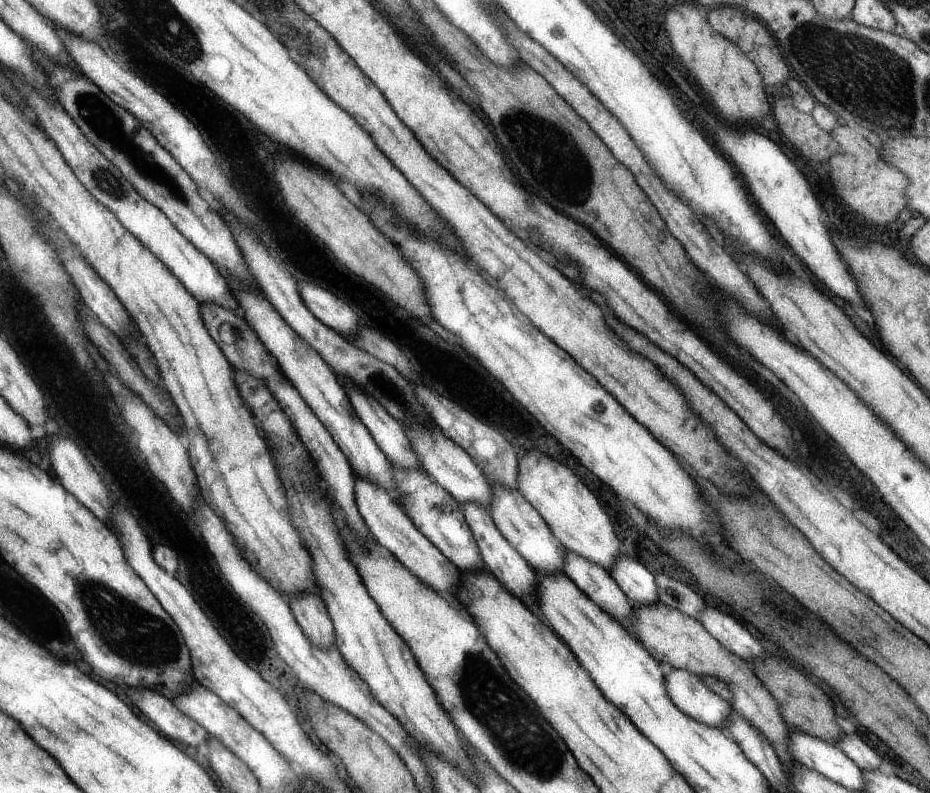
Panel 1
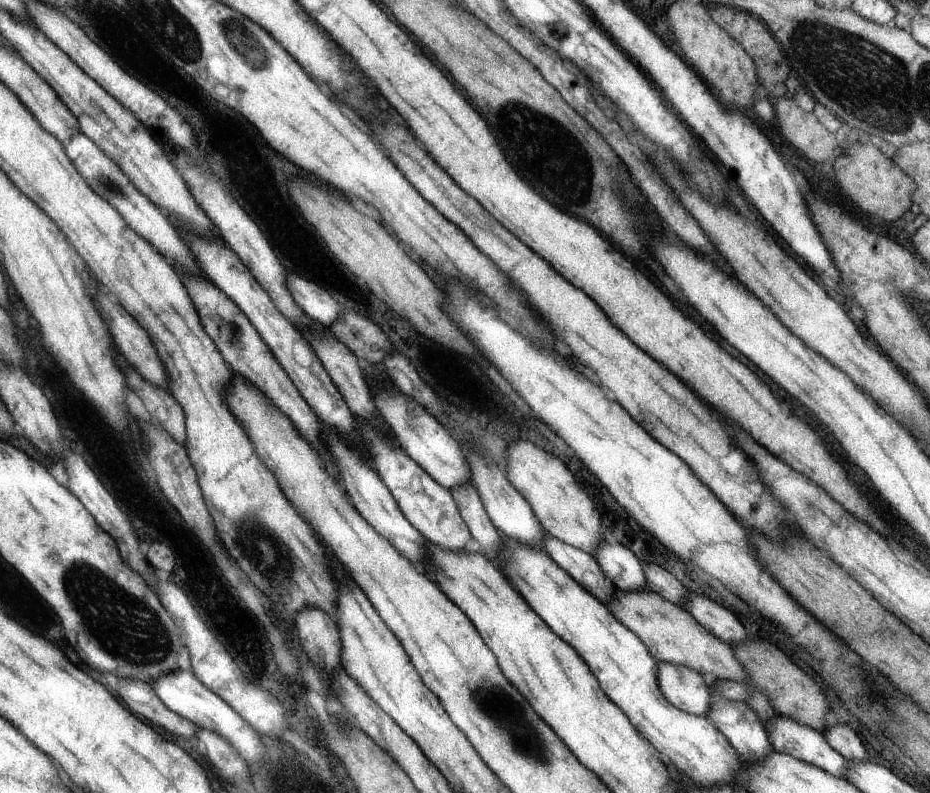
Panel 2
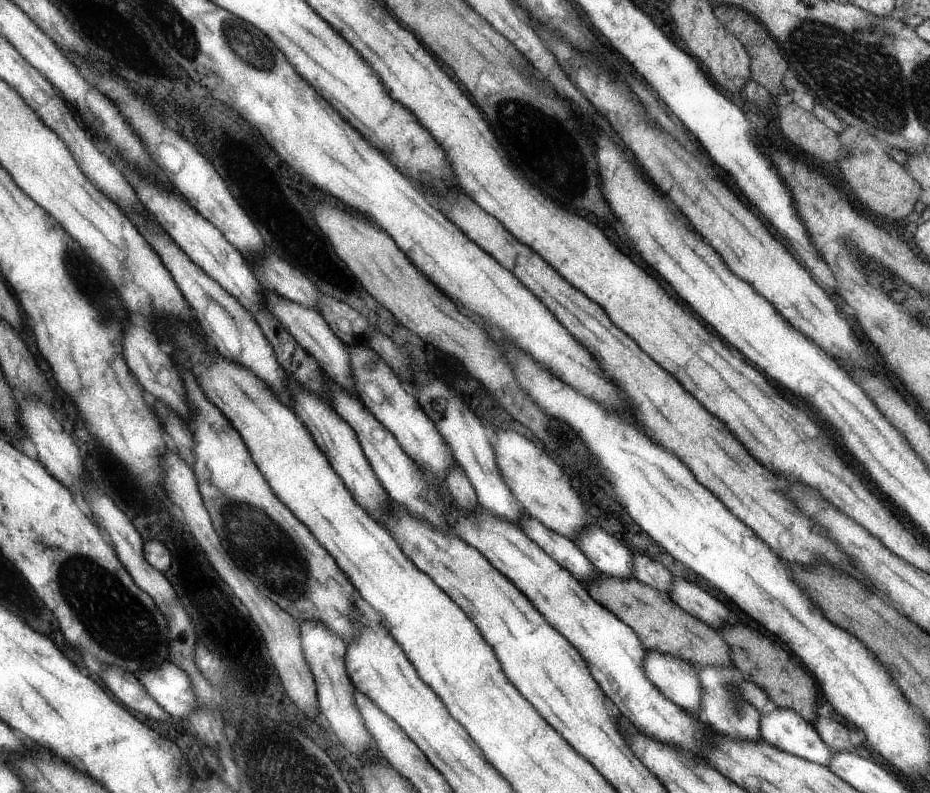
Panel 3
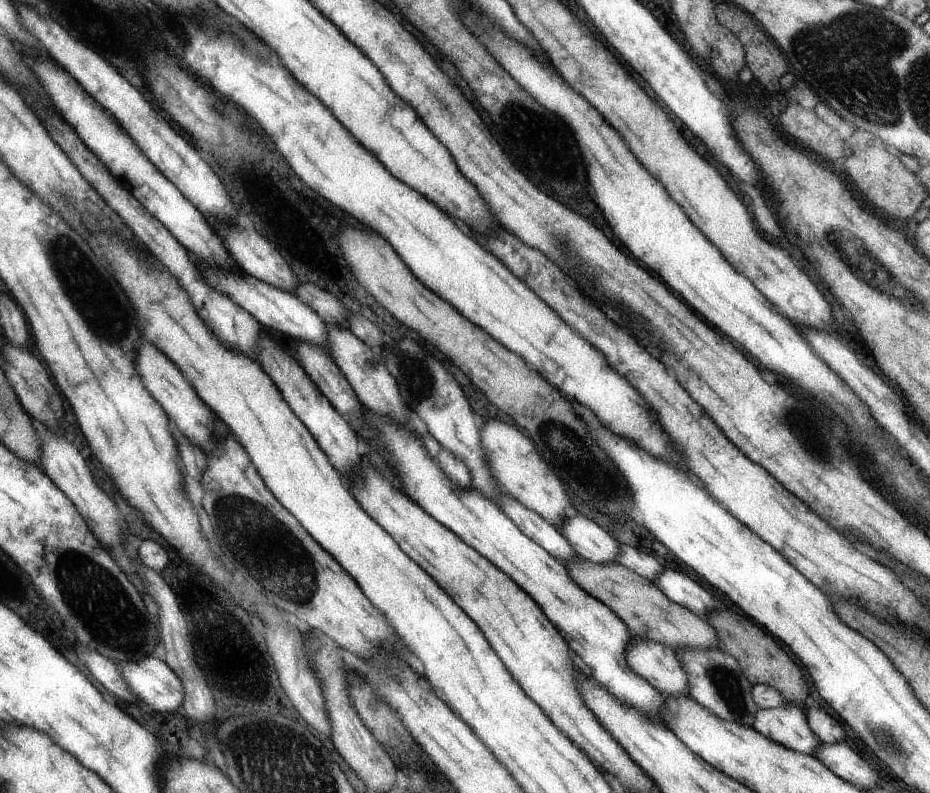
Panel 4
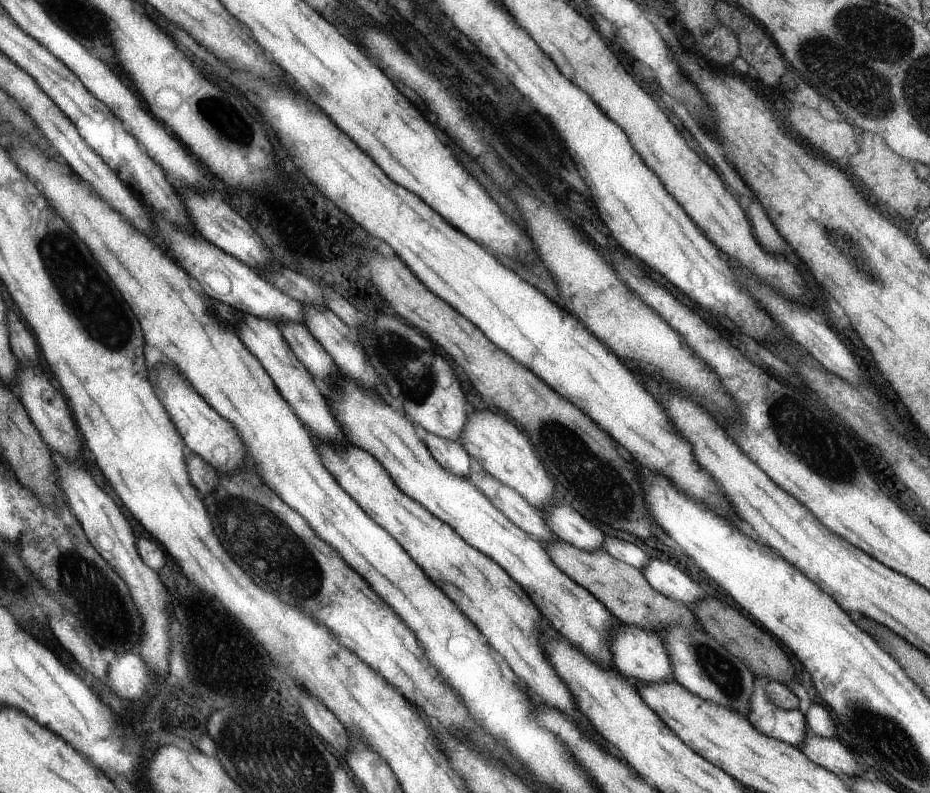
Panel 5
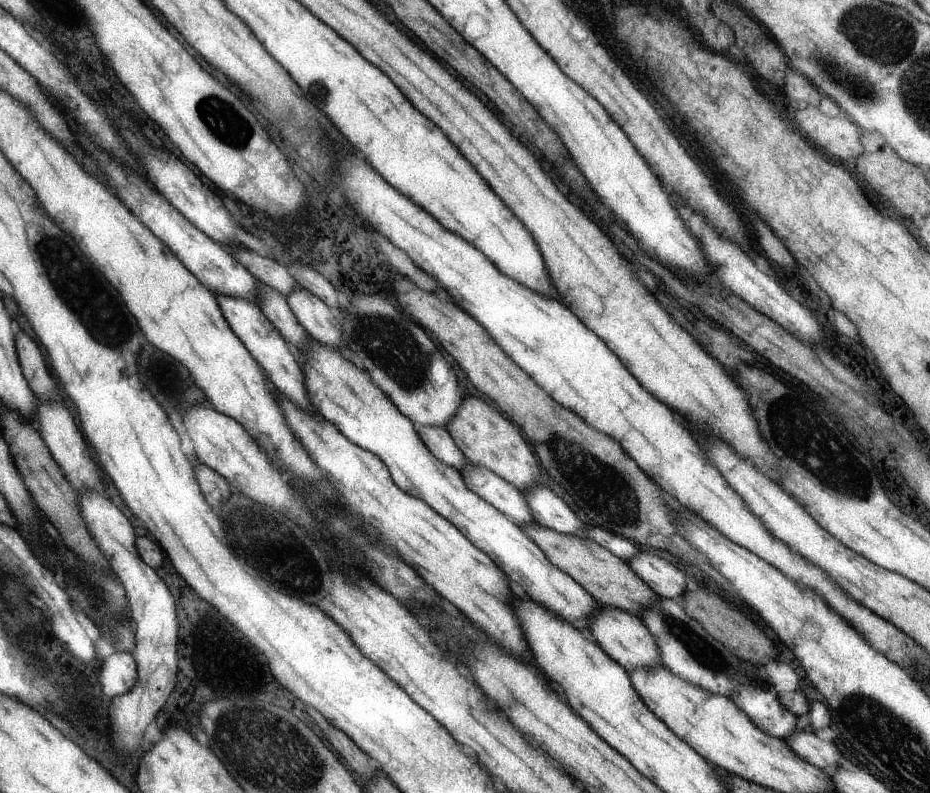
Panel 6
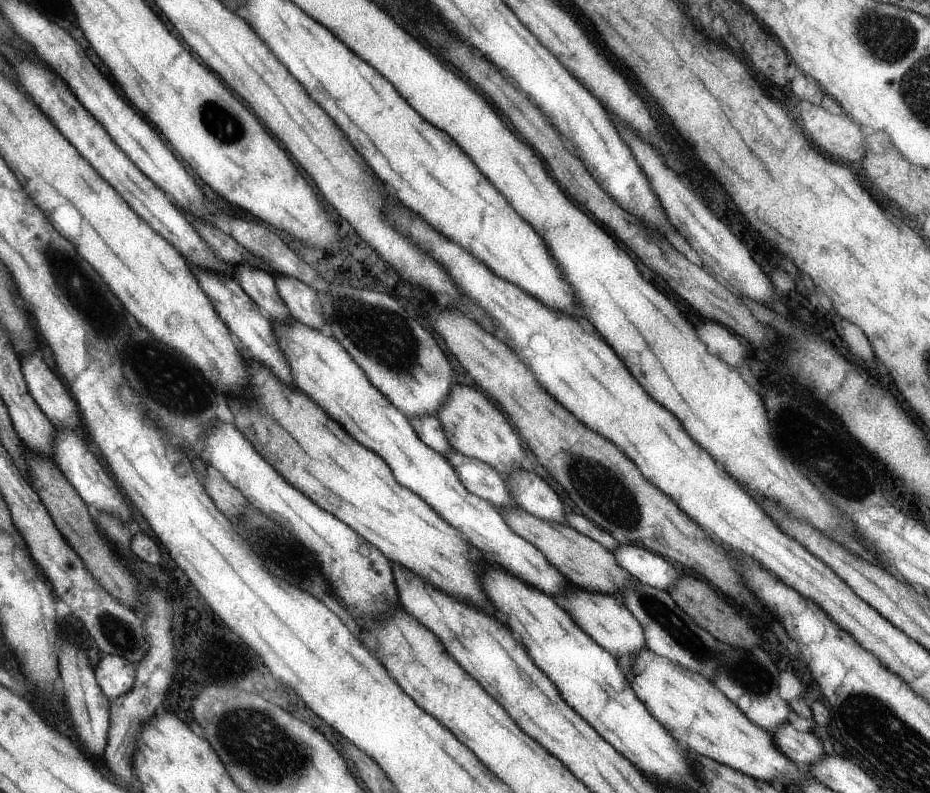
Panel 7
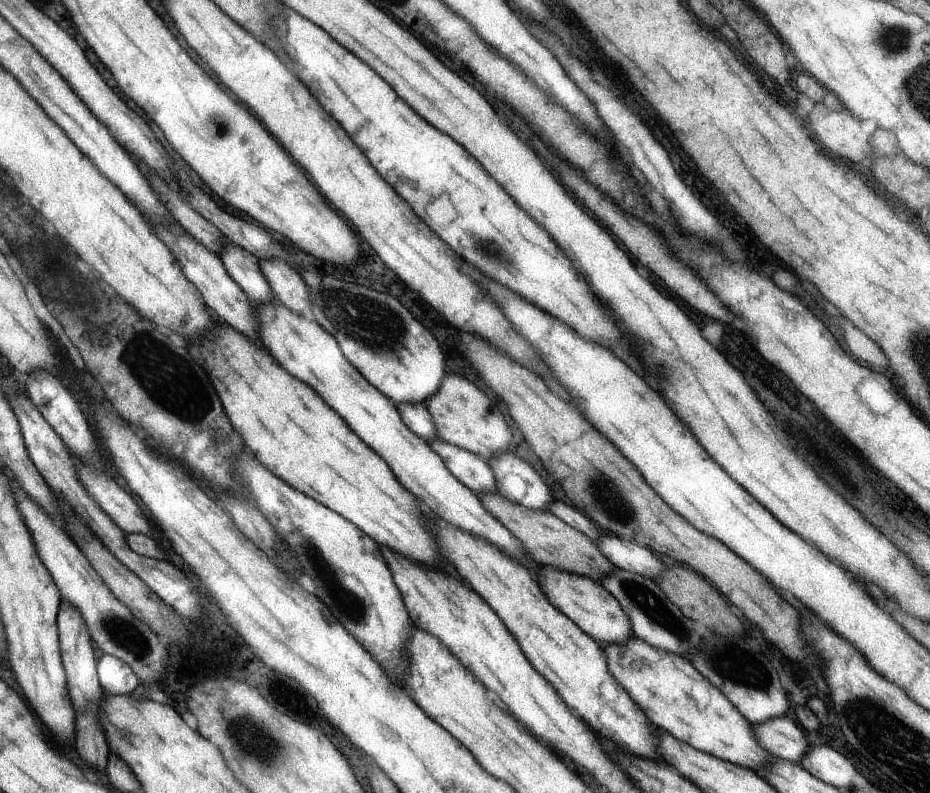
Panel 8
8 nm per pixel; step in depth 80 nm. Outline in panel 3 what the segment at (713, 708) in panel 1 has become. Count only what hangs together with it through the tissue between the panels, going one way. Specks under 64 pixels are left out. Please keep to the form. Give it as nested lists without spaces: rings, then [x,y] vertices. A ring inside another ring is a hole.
[[[648,651],[645,674],[666,698],[698,716],[702,690],[697,670],[691,663],[671,654]]]

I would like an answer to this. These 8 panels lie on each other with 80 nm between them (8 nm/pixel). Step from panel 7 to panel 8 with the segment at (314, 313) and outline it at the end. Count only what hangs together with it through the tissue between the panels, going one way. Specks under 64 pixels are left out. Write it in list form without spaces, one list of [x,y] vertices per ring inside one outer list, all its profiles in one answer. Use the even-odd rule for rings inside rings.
[[[262,259],[259,265],[264,278],[269,282],[273,296],[298,314],[311,318],[310,292],[300,272],[286,261],[276,259]]]

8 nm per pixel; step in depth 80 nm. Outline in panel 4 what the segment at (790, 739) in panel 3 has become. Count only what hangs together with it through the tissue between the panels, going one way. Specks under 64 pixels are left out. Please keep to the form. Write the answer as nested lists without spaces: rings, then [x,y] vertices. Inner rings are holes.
[[[792,704],[763,709],[758,707],[752,728],[778,744],[815,757],[814,749],[822,743],[808,726],[804,711]]]

